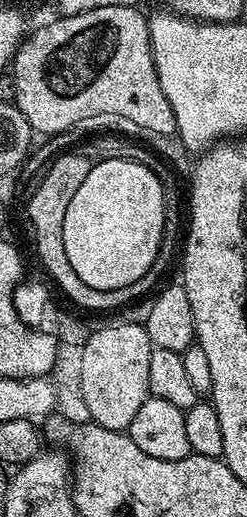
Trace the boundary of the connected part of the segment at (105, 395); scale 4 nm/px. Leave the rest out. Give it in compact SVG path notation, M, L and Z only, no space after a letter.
M116 320L112 326L96 329L81 348L79 358L79 394L83 397L83 406L87 409L86 417L97 426L110 430L126 431L131 425L133 416L141 409L141 404L149 397L149 356L152 344L147 335L146 325L138 326L122 320Z

